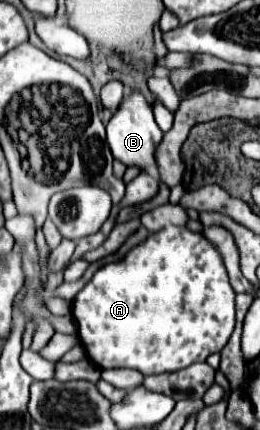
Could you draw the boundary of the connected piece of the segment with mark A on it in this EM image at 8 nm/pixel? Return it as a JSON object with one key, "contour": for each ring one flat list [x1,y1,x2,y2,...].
{"contour":[[167,226,161,232,149,234,149,238,135,246,121,262,115,264,107,264,103,268,99,268,95,272,95,276,89,280,89,284,75,296,73,300,73,316,77,322,77,336,81,338,81,344,85,348,85,354,89,360,93,360,101,370,109,370,109,368,133,368,139,370,141,374,149,376,149,374,163,374,163,372,175,372,181,370,193,362,205,362,209,354,221,352,221,348,227,344,233,328,235,328,235,292,229,284,225,266,221,262,219,252,205,240,203,234,195,234,191,230,187,230,185,226]]}

